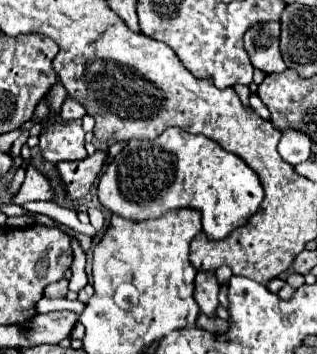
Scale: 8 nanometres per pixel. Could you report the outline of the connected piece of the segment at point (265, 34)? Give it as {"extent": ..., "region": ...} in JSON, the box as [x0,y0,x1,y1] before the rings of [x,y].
{"extent":[244,21,286,73],"region":[[[276,21],[248,29],[244,35],[244,45],[248,49],[248,55],[252,55],[252,65],[256,69],[262,69],[264,73],[282,73],[286,69],[282,53],[278,49],[278,37],[280,23]]]}

